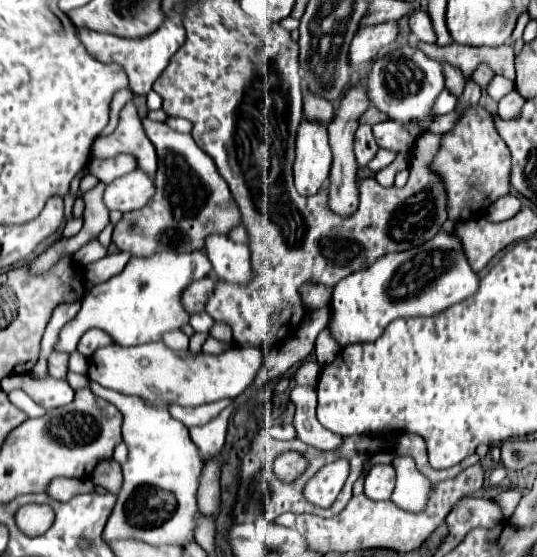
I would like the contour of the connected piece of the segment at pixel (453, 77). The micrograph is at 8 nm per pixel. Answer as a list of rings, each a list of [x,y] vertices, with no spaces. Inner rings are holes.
[[[442,62],[442,68],[444,68],[444,76],[446,76],[446,90],[450,90],[460,100],[464,84],[466,84],[464,74],[458,68],[454,68],[452,64],[448,64],[448,62]]]

